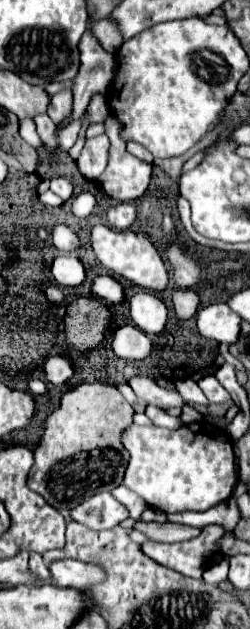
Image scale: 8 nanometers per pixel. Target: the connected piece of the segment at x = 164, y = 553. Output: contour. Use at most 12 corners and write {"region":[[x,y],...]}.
{"region":[[208,525],[184,543],[148,541],[142,551],[188,577],[202,577],[214,543],[226,533]]}

